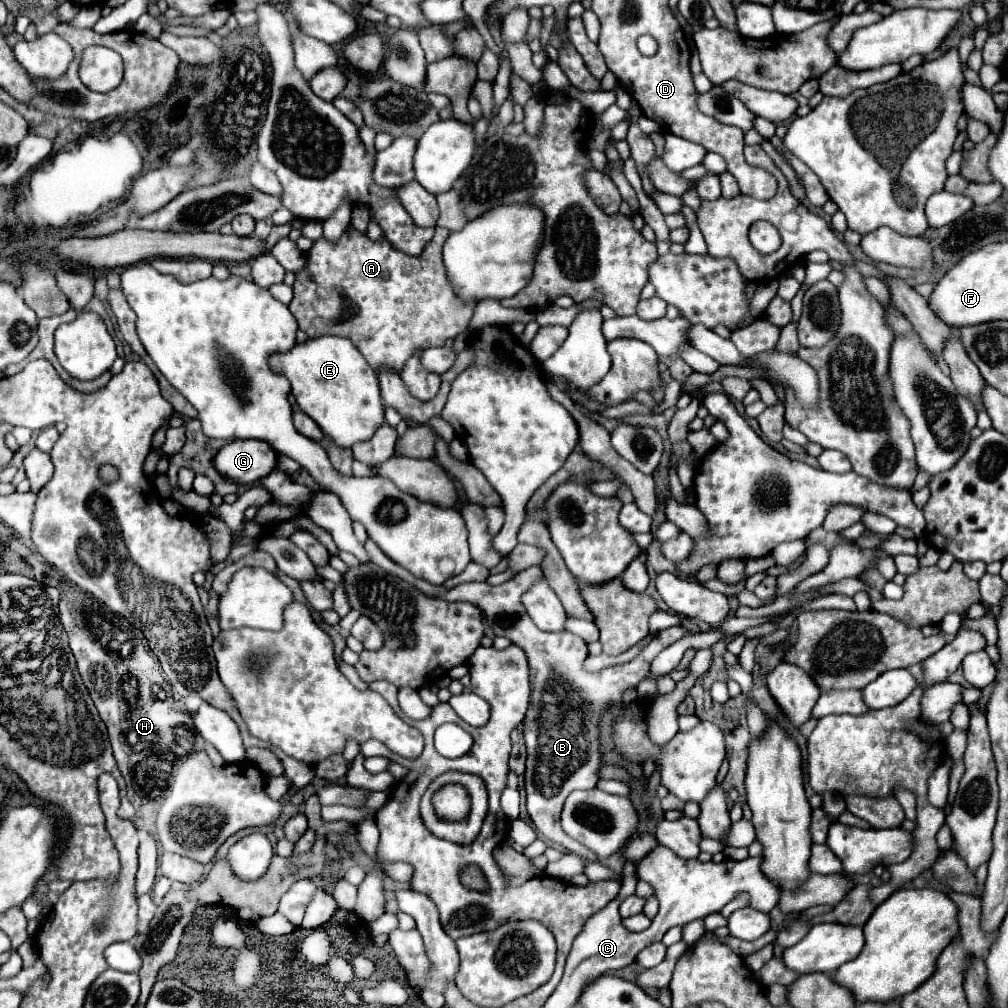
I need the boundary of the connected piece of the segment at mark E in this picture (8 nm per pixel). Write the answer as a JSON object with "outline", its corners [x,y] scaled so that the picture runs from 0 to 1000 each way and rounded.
{"outline":[[[339,333],[304,337],[284,351],[272,351],[268,363],[278,363],[290,381],[290,391],[298,407],[306,411],[333,442],[349,444],[355,438],[365,438],[381,421],[375,373],[347,337]]]}

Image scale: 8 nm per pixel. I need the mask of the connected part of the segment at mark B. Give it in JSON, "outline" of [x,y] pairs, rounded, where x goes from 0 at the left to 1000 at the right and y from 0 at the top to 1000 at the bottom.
{"outline":[[[526,562],[514,567],[508,575],[486,581],[482,577],[466,577],[456,579],[448,585],[440,585],[438,581],[429,581],[423,577],[423,589],[442,593],[444,597],[468,597],[480,605],[486,623],[492,631],[506,633],[512,641],[522,647],[526,661],[526,700],[520,712],[520,736],[524,744],[522,752],[522,792],[524,792],[524,808],[544,833],[556,837],[577,849],[579,853],[591,855],[593,849],[573,837],[573,833],[565,831],[556,819],[556,806],[560,794],[569,784],[587,784],[595,774],[595,764],[601,758],[599,748],[595,744],[595,714],[599,704],[607,700],[619,700],[617,690],[623,685],[631,685],[631,681],[645,669],[645,657],[675,633],[687,631],[679,621],[663,623],[649,629],[647,637],[623,659],[605,661],[595,667],[583,667],[579,663],[579,655],[583,653],[581,637],[567,627],[538,627],[528,613],[524,611],[518,589],[538,573],[536,562]]]}

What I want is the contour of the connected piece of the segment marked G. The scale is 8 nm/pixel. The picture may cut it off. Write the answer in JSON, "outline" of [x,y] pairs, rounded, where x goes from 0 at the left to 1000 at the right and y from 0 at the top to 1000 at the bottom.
{"outline":[[[230,437],[210,454],[212,464],[238,482],[252,480],[274,462],[274,448],[264,438]]]}

